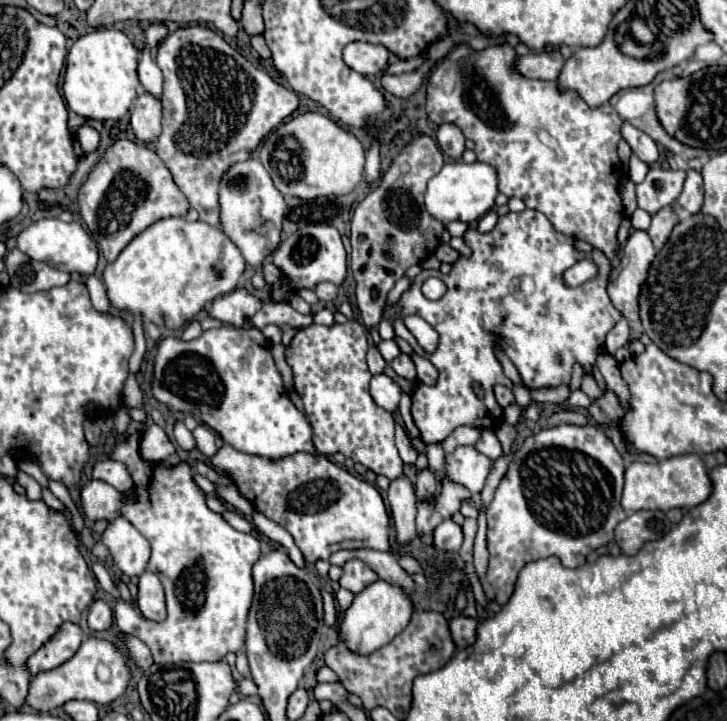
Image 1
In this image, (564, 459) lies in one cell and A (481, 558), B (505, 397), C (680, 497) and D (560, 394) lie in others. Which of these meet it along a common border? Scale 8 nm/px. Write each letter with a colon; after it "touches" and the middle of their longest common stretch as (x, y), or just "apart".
A: touches (486, 543)
B: apart
C: touches (622, 489)
D: apart

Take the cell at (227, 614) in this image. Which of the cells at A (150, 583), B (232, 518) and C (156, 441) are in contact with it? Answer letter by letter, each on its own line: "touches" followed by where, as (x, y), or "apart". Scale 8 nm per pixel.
A: touches (164, 597)
B: touches (231, 525)
C: touches (141, 456)

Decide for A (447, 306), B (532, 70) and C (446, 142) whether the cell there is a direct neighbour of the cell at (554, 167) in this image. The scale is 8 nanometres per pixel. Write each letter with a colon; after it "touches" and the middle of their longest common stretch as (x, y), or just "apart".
A: touches (550, 222)
B: touches (528, 77)
C: touches (456, 126)

